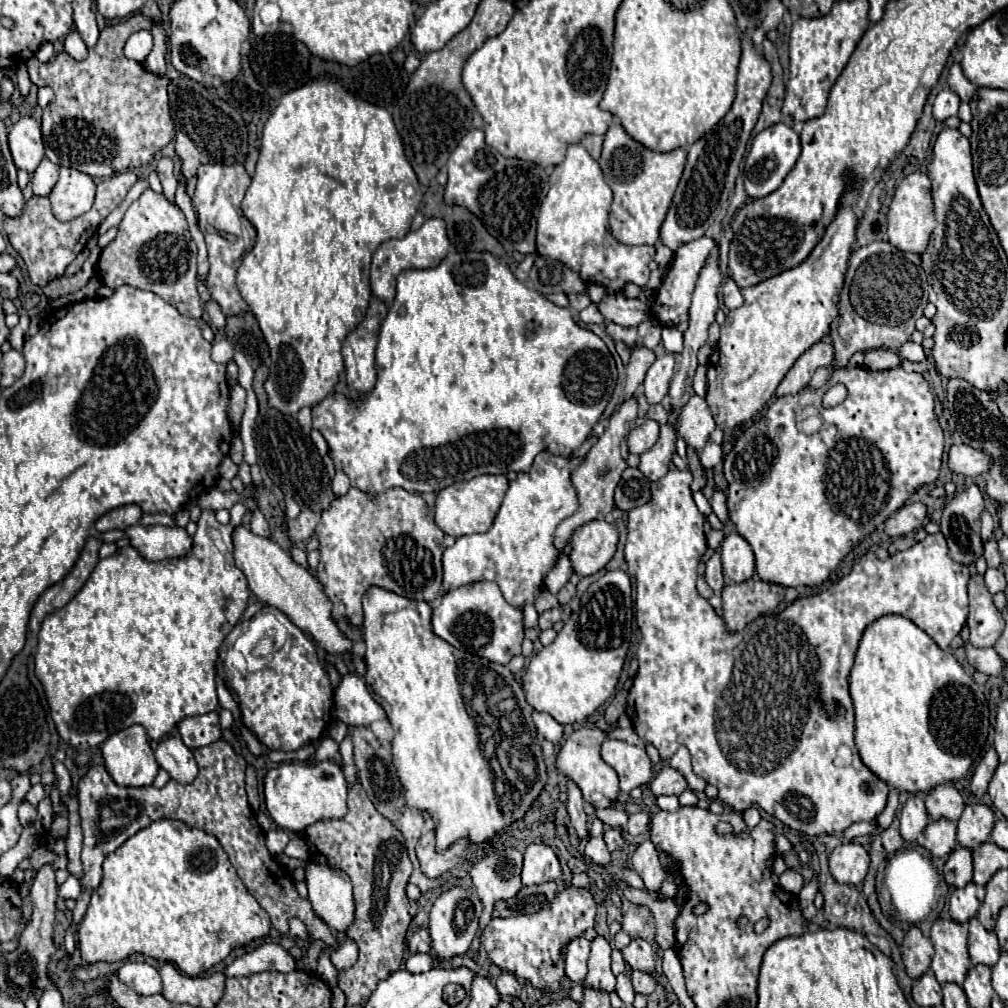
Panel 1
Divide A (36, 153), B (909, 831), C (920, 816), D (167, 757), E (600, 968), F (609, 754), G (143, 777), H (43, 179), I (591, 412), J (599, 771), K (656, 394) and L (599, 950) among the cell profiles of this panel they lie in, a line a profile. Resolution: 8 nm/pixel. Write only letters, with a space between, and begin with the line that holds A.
A
B C
D
E L
F
G
H
I
J
K

